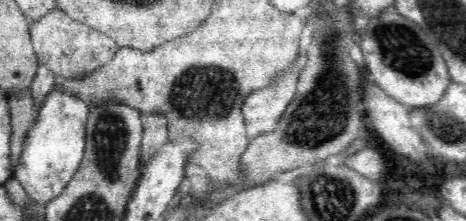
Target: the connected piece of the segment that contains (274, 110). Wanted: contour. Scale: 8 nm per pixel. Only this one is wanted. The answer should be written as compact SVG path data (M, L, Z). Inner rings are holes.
M300 52L292 72L284 74L270 88L258 90L250 94L250 98L246 98L244 118L246 118L246 135L249 141L267 134L270 130L274 130L274 126L278 126L278 118L286 112L286 106L296 96L296 82L298 82L302 64L306 64L304 52Z

